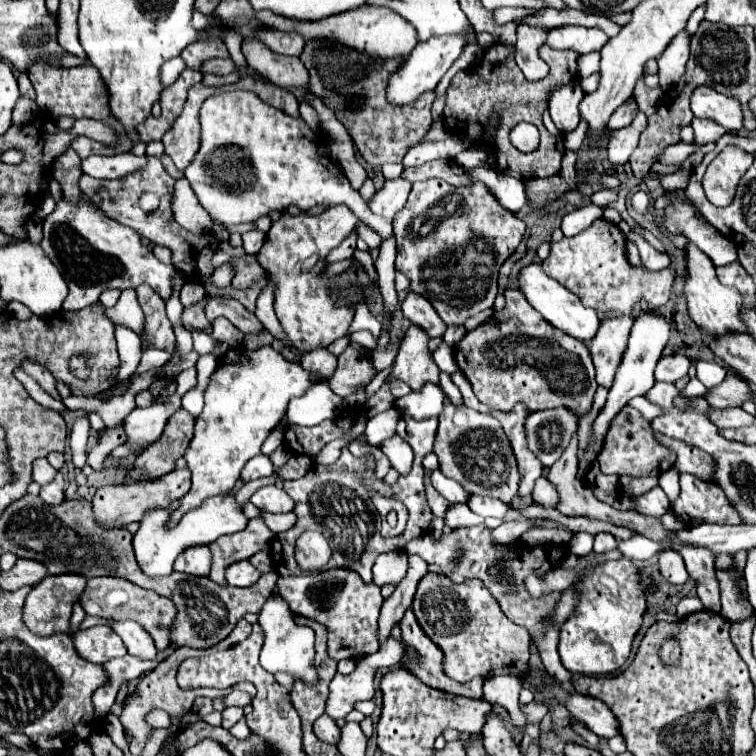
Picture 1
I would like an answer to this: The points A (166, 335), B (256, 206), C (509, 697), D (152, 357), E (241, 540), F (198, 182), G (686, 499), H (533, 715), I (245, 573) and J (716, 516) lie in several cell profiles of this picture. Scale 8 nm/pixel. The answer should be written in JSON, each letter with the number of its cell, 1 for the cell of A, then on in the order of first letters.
{"A":1,"B":2,"C":3,"D":4,"E":5,"F":2,"G":6,"H":7,"I":8,"J":6}

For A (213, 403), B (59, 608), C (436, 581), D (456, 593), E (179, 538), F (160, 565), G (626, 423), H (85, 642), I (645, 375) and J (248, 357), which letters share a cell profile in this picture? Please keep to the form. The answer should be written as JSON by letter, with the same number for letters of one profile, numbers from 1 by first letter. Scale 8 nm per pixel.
{"A":1,"B":2,"C":3,"D":3,"E":4,"F":4,"G":5,"H":6,"I":7,"J":1}

